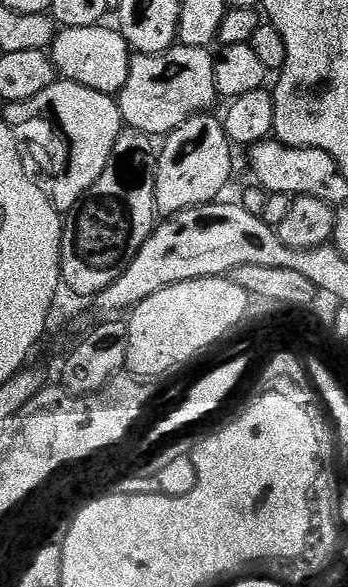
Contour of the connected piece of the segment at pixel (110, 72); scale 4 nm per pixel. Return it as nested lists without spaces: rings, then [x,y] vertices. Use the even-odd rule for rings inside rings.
[[[102,23],[87,27],[62,28],[53,38],[51,56],[53,66],[64,80],[91,87],[91,91],[117,95],[129,78],[131,50],[120,28],[108,29],[107,26],[108,24]]]

